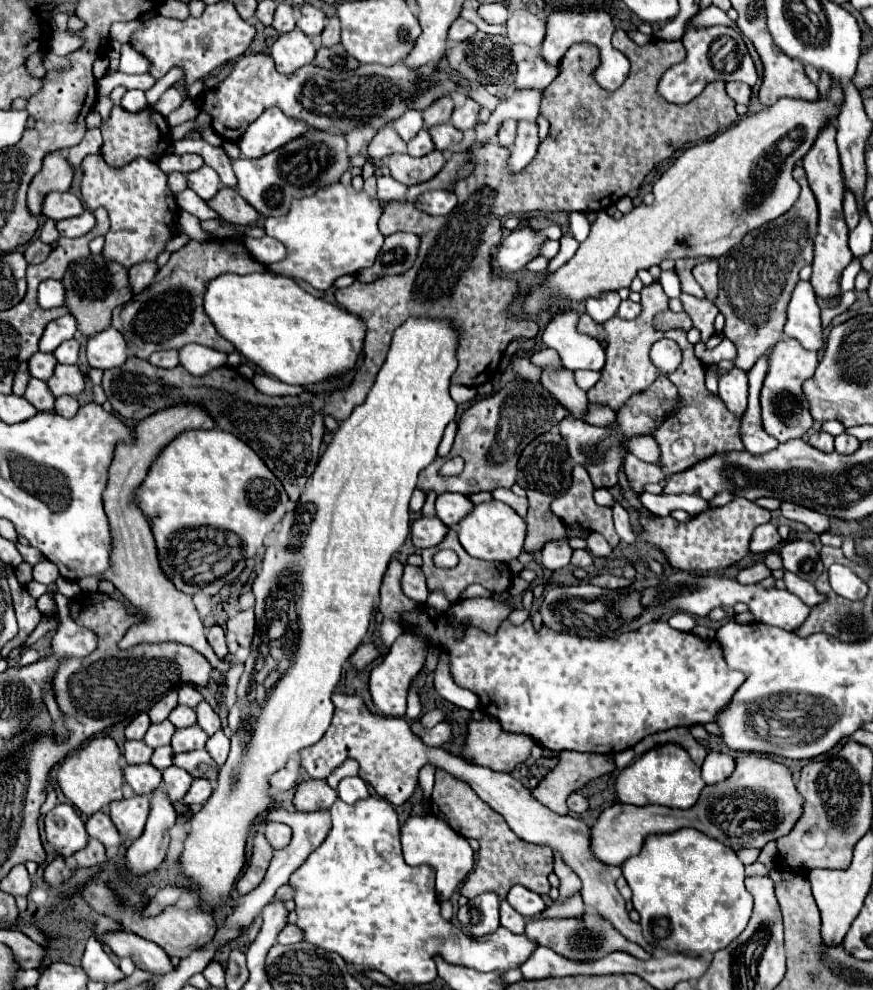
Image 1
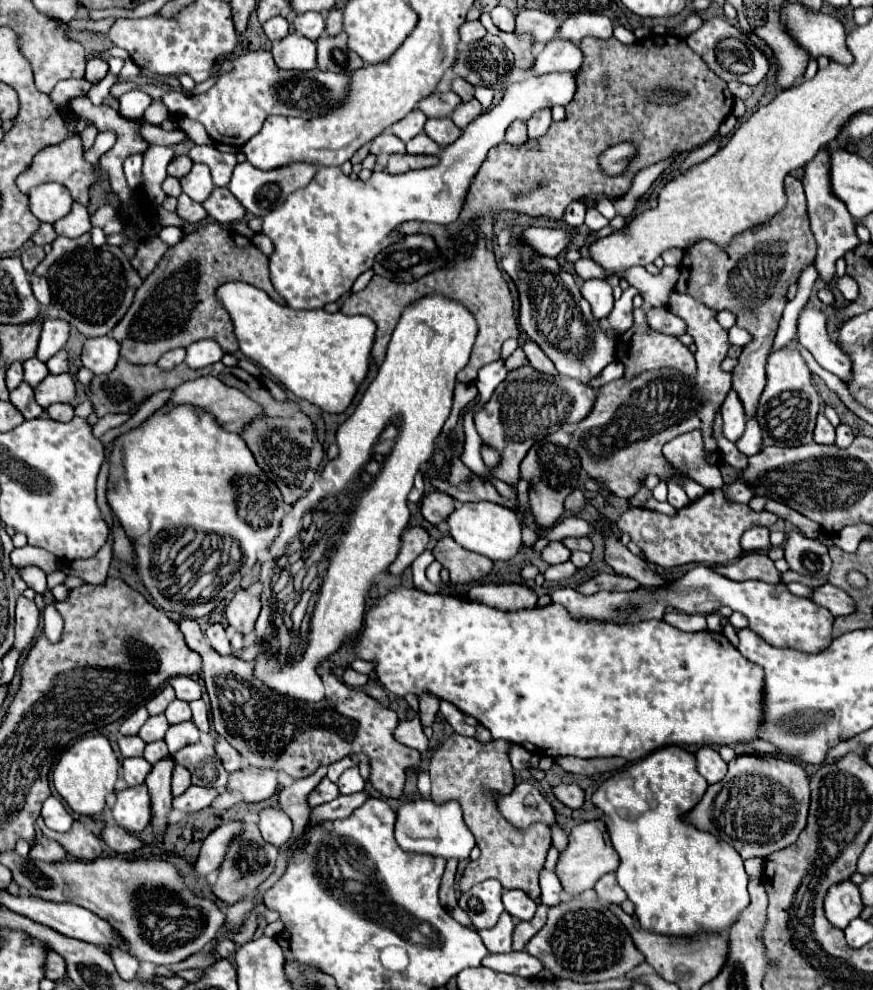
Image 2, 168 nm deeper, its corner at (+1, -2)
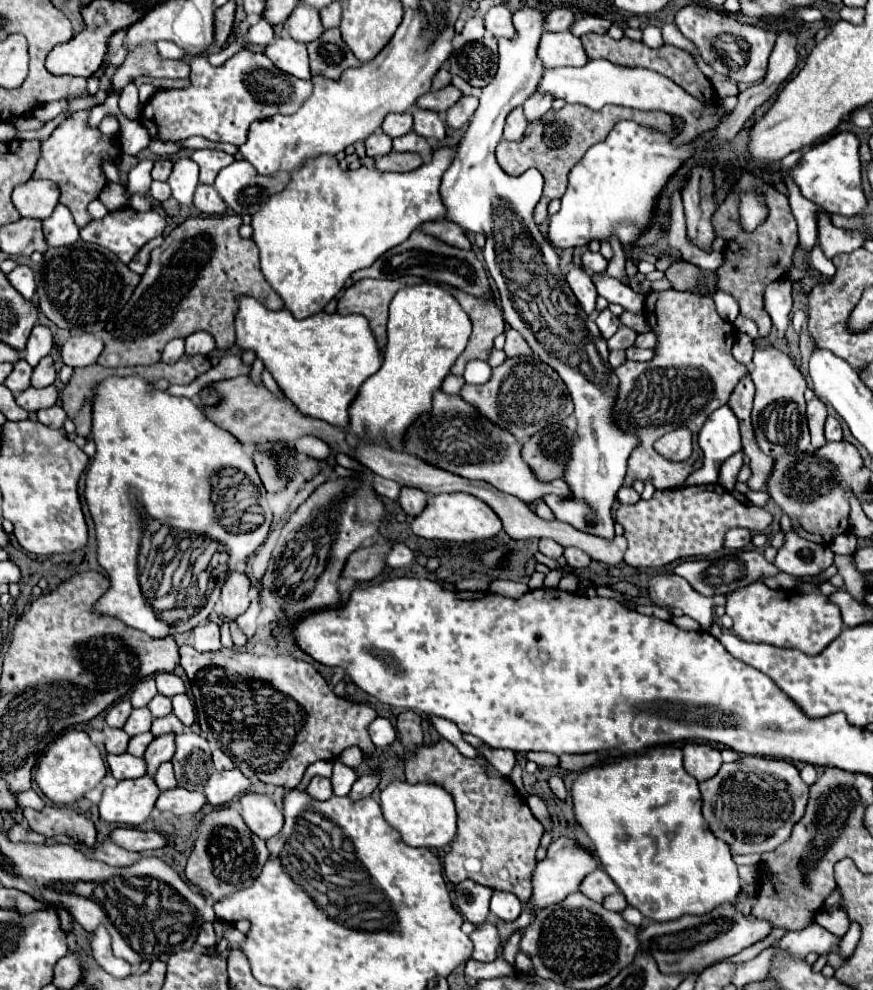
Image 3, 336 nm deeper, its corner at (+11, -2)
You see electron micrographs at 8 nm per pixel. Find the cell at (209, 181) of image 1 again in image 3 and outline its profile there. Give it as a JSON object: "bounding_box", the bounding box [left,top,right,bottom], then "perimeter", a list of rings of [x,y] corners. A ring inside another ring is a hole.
{"bounding_box":[168,159,198,205],"perimeter":[[[178,159],[168,177],[172,197],[182,205],[192,205],[192,195],[198,187],[198,165],[192,159]]]}

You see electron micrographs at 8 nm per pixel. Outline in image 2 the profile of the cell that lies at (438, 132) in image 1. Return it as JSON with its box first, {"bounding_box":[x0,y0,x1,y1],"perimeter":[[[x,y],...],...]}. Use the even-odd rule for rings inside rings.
{"bounding_box":[424,117,462,147],"perimeter":[[[444,117],[444,119],[428,119],[426,121],[426,127],[424,127],[424,133],[430,139],[434,139],[440,147],[450,145],[456,137],[462,135],[462,131],[452,123],[450,117]]]}

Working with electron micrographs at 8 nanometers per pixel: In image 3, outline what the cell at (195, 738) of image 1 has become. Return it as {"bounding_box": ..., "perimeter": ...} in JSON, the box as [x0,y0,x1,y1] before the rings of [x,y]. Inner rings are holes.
{"bounding_box":[152,715,186,737],"perimeter":[[[166,715],[160,719],[154,719],[152,723],[152,735],[160,737],[160,735],[168,735],[168,733],[184,733],[186,727],[180,723],[180,719],[176,715]]]}

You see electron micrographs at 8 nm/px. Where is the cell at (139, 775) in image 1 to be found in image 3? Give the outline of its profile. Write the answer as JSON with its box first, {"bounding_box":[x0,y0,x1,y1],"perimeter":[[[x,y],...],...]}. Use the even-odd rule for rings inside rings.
{"bounding_box":[106,753,146,781],"perimeter":[[[122,753],[122,755],[108,755],[106,757],[112,775],[122,781],[122,779],[138,779],[146,773],[146,763],[140,757],[134,757],[130,753]]]}

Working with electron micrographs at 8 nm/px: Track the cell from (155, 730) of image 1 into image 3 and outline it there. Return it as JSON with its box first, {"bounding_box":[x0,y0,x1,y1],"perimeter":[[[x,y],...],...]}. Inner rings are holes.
{"bounding_box":[124,707,152,737],"perimeter":[[[144,707],[144,709],[134,709],[132,711],[130,719],[124,725],[124,731],[130,737],[134,737],[134,735],[140,735],[140,733],[150,731],[150,727],[152,727],[152,713]]]}

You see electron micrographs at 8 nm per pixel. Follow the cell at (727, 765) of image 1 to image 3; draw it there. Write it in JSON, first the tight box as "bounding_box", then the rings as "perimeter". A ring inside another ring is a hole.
{"bounding_box":[684,743,722,781],"perimeter":[[[686,743],[684,751],[684,769],[696,777],[696,781],[706,781],[714,777],[722,765],[718,749],[712,749],[704,743]]]}

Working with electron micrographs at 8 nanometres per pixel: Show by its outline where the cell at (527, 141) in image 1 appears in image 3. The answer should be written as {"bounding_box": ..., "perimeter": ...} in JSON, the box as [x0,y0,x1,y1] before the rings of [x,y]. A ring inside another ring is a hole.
{"bounding_box":[522,93,552,123],"perimeter":[[[534,93],[530,95],[530,99],[526,99],[526,103],[522,105],[524,107],[524,115],[526,115],[526,121],[532,123],[532,121],[538,121],[540,117],[544,117],[550,107],[552,107],[552,95],[542,95],[542,93]]]}

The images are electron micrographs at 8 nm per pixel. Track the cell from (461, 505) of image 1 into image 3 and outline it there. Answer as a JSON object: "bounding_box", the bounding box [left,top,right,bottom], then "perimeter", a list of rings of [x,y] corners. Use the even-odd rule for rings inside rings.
{"bounding_box":[400,487,428,517],"perimeter":[[[402,487],[402,493],[400,493],[400,505],[402,509],[416,517],[418,513],[422,513],[422,509],[426,507],[428,503],[428,497],[424,491],[418,491],[418,489],[410,489],[410,487]]]}

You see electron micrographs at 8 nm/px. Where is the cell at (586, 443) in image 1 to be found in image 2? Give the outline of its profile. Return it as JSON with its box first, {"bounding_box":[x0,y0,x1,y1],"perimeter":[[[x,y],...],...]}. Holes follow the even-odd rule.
{"bounding_box":[572,291,732,499],"perimeter":[[[672,291],[672,295],[668,297],[668,309],[674,315],[678,315],[680,319],[684,319],[686,333],[692,337],[692,341],[696,345],[696,353],[694,353],[696,367],[698,367],[696,375],[690,377],[690,375],[680,375],[680,371],[664,369],[664,371],[646,371],[644,375],[638,375],[632,381],[624,381],[624,379],[610,381],[598,389],[596,403],[594,403],[590,415],[584,417],[578,423],[576,431],[572,433],[572,447],[580,455],[582,467],[588,471],[588,475],[592,479],[604,483],[614,495],[618,495],[622,499],[630,499],[632,495],[636,495],[642,479],[646,479],[648,475],[656,475],[658,479],[666,481],[672,473],[680,473],[680,469],[676,469],[662,455],[662,445],[668,443],[668,439],[678,437],[688,431],[694,431],[694,429],[702,429],[706,455],[710,455],[718,449],[716,439],[712,435],[714,419],[716,419],[716,413],[722,407],[726,395],[732,389],[732,373],[724,373],[720,367],[720,363],[728,357],[728,349],[730,349],[728,329],[720,327],[720,323],[716,321],[716,311],[712,311],[710,307],[700,303],[700,299],[694,299],[694,297],[678,293],[678,291]]]}

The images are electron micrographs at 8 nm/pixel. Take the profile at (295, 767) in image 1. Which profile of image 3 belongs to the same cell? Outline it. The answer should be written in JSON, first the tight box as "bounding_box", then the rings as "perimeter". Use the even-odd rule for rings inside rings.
{"bounding_box":[204,769,250,807],"perimeter":[[[230,769],[230,771],[220,771],[212,773],[208,783],[204,785],[204,795],[208,803],[214,807],[222,807],[230,803],[236,797],[242,797],[250,789],[250,779],[240,771],[240,769]]]}

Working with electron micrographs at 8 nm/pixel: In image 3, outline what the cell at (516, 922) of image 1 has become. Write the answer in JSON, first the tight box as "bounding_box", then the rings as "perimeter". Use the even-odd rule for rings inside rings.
{"bounding_box":[470,921,500,961],"perimeter":[[[486,921],[476,927],[474,933],[470,933],[470,941],[474,943],[474,959],[480,961],[494,961],[496,951],[500,947],[500,933],[494,921]]]}

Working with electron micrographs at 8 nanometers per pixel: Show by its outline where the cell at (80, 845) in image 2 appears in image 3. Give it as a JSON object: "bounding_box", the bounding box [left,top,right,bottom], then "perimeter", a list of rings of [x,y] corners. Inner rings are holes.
{"bounding_box":[24,805,96,847],"perimeter":[[[46,805],[42,811],[24,809],[24,817],[28,819],[30,829],[42,833],[44,837],[56,837],[58,833],[64,833],[88,847],[96,843],[94,823],[72,807]]]}

